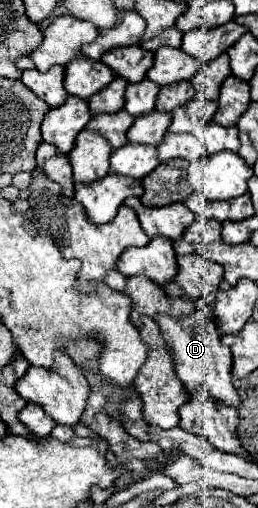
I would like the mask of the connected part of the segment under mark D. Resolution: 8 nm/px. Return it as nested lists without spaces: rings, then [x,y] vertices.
[[[195,310],[193,316],[187,316],[185,320],[173,320],[171,316],[155,316],[155,322],[161,328],[161,334],[175,362],[175,372],[183,382],[185,390],[197,392],[201,386],[205,386],[213,402],[239,410],[241,398],[231,382],[231,352],[221,344],[215,320],[203,310]]]

